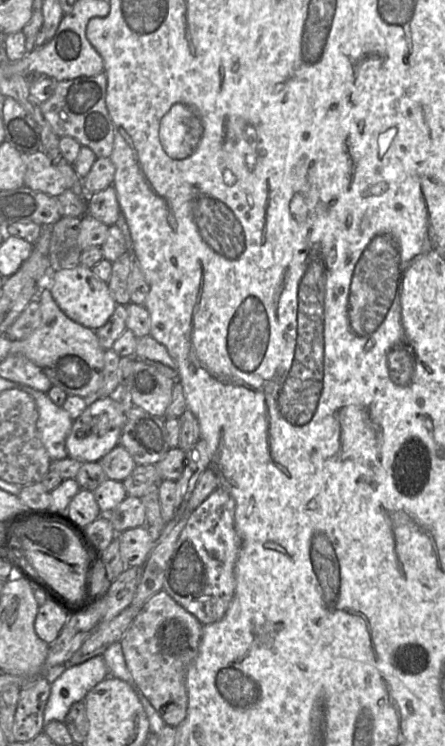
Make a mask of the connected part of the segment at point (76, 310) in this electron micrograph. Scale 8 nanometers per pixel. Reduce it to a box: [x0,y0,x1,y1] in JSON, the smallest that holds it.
[47,265,117,330]

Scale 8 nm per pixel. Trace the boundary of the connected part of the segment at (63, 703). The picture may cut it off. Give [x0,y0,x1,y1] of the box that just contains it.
[43,655,108,725]

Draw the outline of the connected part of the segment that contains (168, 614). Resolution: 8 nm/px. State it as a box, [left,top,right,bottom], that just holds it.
[119,590,203,728]

